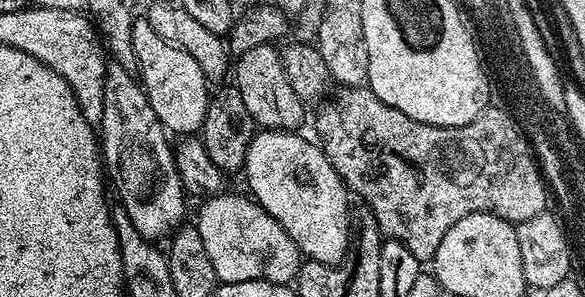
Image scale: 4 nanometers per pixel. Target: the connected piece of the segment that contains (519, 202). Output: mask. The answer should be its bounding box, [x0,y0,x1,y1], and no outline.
[317,86,547,262]

